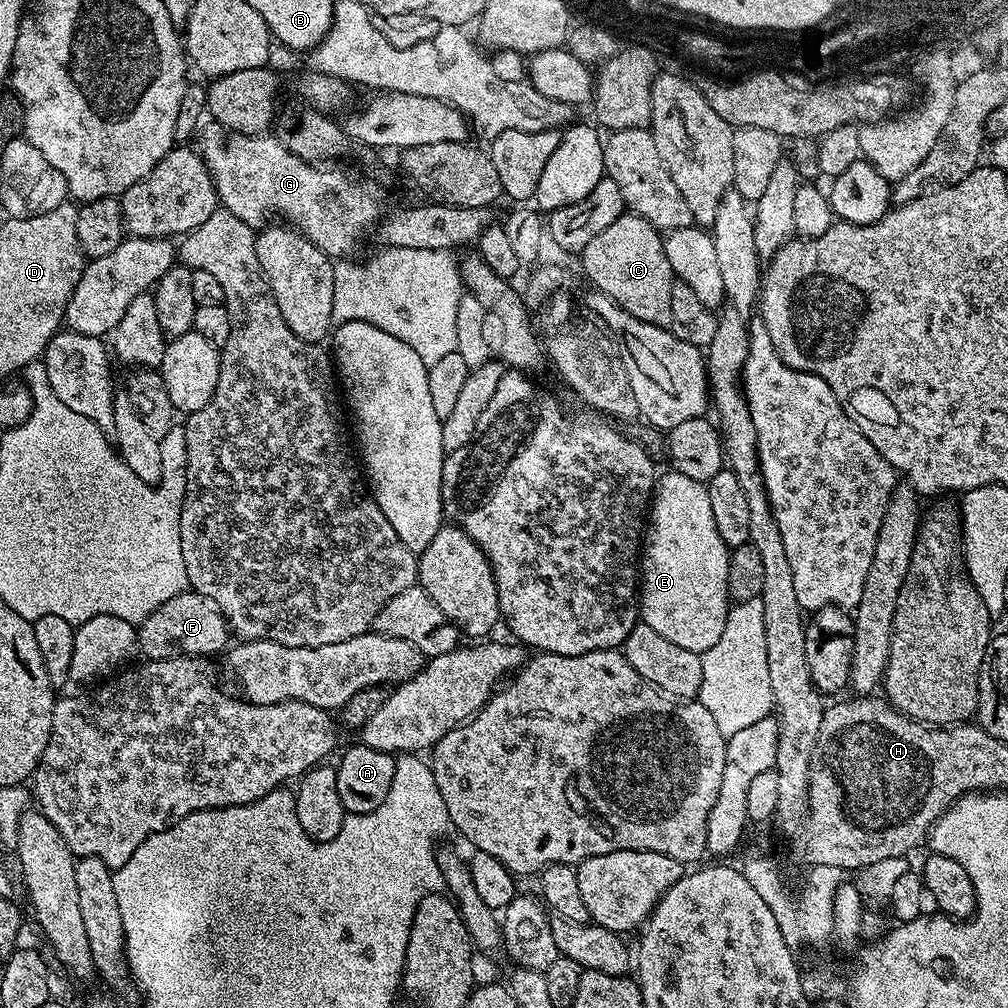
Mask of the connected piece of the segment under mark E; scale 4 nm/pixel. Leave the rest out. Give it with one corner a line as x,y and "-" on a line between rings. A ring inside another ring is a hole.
675,470
657,479
650,501
650,523
642,540
642,555
638,560
638,612
650,630
658,630
662,638
682,646
682,650
704,652
718,642
726,626
730,609
728,595
729,547
714,526
708,489
701,481
686,478

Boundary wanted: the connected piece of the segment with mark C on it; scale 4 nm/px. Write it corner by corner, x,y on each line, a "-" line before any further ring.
625,214
606,226
584,247
584,272
592,279
592,288
605,292
612,302
634,318
659,328
670,322
670,286
672,267
664,253
661,233
641,216

